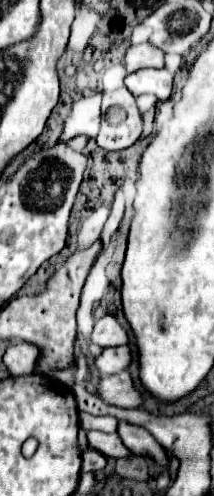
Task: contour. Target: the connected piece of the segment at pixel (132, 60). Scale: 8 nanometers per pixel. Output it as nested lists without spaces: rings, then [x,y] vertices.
[[[144,42],[138,46],[130,46],[122,64],[126,66],[126,72],[132,74],[140,68],[162,68],[164,66],[164,52],[160,48]]]

